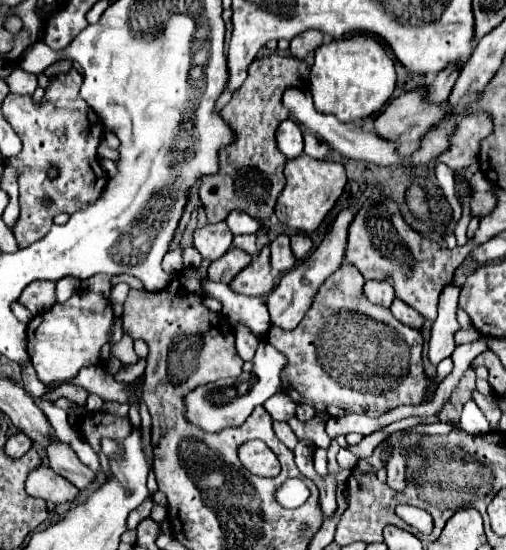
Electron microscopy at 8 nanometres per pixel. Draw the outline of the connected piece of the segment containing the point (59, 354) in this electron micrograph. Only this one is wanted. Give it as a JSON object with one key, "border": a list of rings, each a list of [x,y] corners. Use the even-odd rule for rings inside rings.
{"border":[[[79,288],[65,304],[55,304],[43,314],[37,314],[27,324],[27,352],[37,370],[37,378],[47,388],[57,388],[71,382],[81,368],[101,362],[101,348],[107,342],[107,332],[113,322],[111,302],[101,294]]]}

